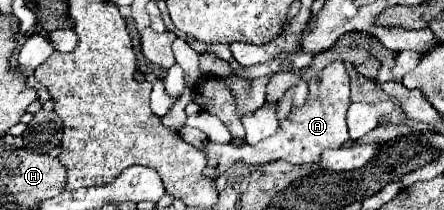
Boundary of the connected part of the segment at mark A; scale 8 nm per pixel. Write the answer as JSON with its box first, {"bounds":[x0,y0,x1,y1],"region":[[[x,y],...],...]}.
{"bounds":[202,60,350,178],"region":[[[338,60],[324,68],[316,78],[310,80],[310,94],[308,104],[296,112],[288,114],[288,118],[280,124],[278,132],[254,146],[250,144],[218,144],[208,140],[206,148],[202,150],[208,158],[208,166],[204,174],[208,178],[222,176],[232,164],[244,162],[248,166],[268,164],[274,160],[286,160],[290,164],[306,164],[306,162],[318,162],[322,150],[326,148],[340,148],[348,140],[348,128],[346,128],[346,110],[350,106],[350,80],[348,72],[344,68],[344,62]]]}

